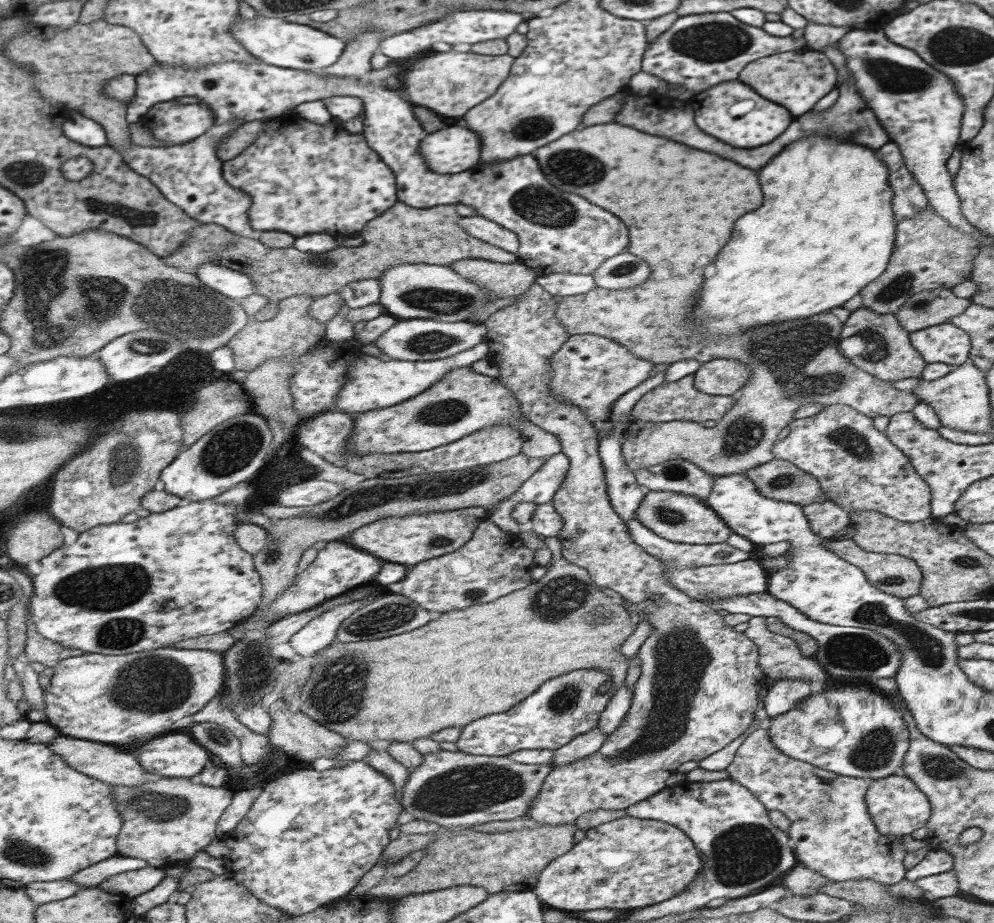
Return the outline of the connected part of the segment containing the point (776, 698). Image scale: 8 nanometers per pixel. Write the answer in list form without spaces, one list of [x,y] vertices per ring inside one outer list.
[[[801,679],[778,680],[768,688],[763,698],[763,710],[770,718],[793,710],[803,698],[811,694],[809,682]]]

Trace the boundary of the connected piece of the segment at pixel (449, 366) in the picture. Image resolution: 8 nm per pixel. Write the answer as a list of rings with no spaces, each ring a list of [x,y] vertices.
[[[486,340],[462,353],[432,361],[402,361],[359,354],[358,357],[348,362],[347,382],[339,391],[337,409],[353,416],[355,413],[365,413],[368,410],[386,409],[387,406],[397,405],[423,393],[434,382],[441,380],[445,374],[459,367],[469,367],[472,362],[485,358],[487,354]]]

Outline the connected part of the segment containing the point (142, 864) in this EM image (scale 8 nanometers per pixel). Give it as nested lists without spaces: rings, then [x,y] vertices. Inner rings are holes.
[[[120,854],[108,858],[103,862],[98,862],[86,868],[81,872],[70,877],[73,882],[83,885],[84,888],[99,886],[102,882],[115,876],[116,874],[123,874],[124,872],[141,870],[147,868],[150,864],[140,858],[131,858]]]

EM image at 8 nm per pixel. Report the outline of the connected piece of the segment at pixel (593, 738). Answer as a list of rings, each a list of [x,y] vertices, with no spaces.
[[[597,727],[587,733],[578,734],[577,737],[573,737],[569,742],[566,742],[566,745],[553,751],[553,759],[549,761],[549,764],[552,768],[555,768],[575,762],[575,760],[579,760],[579,758],[591,756],[591,754],[599,750],[605,737],[601,729]]]

